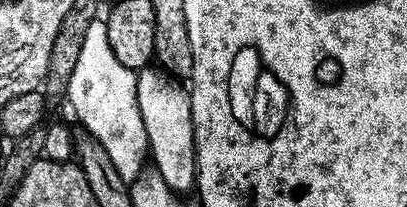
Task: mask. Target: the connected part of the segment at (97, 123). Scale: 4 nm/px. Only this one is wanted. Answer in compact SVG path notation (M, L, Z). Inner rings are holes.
M102 18L95 19L85 33L65 99L71 102L86 132L105 149L121 179L130 185L145 169L144 161L150 152L148 135L138 108L136 72L117 61Z

